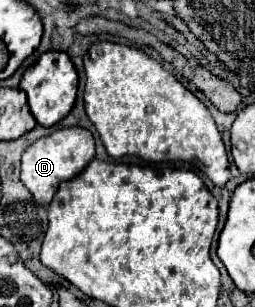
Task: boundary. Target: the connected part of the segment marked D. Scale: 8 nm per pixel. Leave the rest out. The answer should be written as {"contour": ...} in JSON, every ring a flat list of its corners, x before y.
{"contour":[[60,128,32,142,22,154,22,184,32,192,36,202,50,204,62,180,78,176,94,160,94,136,86,128]]}

